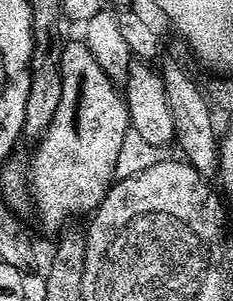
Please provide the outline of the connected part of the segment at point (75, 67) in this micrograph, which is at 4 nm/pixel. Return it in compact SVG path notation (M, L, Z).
M67 39L62 46L62 61L60 62L64 94L60 106L50 123L50 129L41 137L38 157L30 168L30 188L34 191L34 200L38 203L38 220L54 232L57 228L67 227L69 216L78 216L81 212L93 213L100 201L105 198L115 183L116 162L120 158L120 146L124 146L126 133L131 131L130 115L126 109L123 93L116 89L115 81L110 79L104 70L100 70L100 62L92 58L81 39Z

